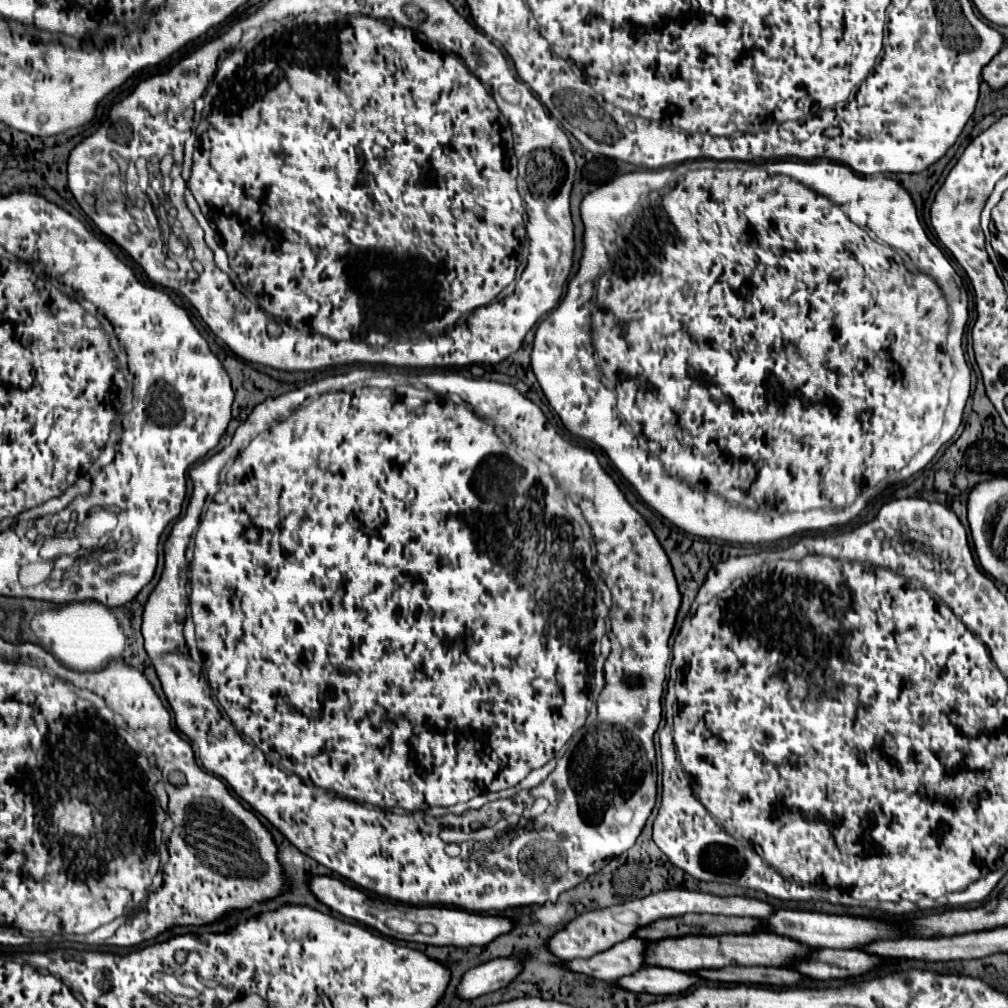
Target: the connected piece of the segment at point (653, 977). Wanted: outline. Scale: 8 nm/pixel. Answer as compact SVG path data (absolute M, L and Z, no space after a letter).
M645 967L635 975L627 975L617 981L617 985L625 991L651 995L675 995L685 991L693 983L701 983L701 979L683 971L671 971L663 967Z

